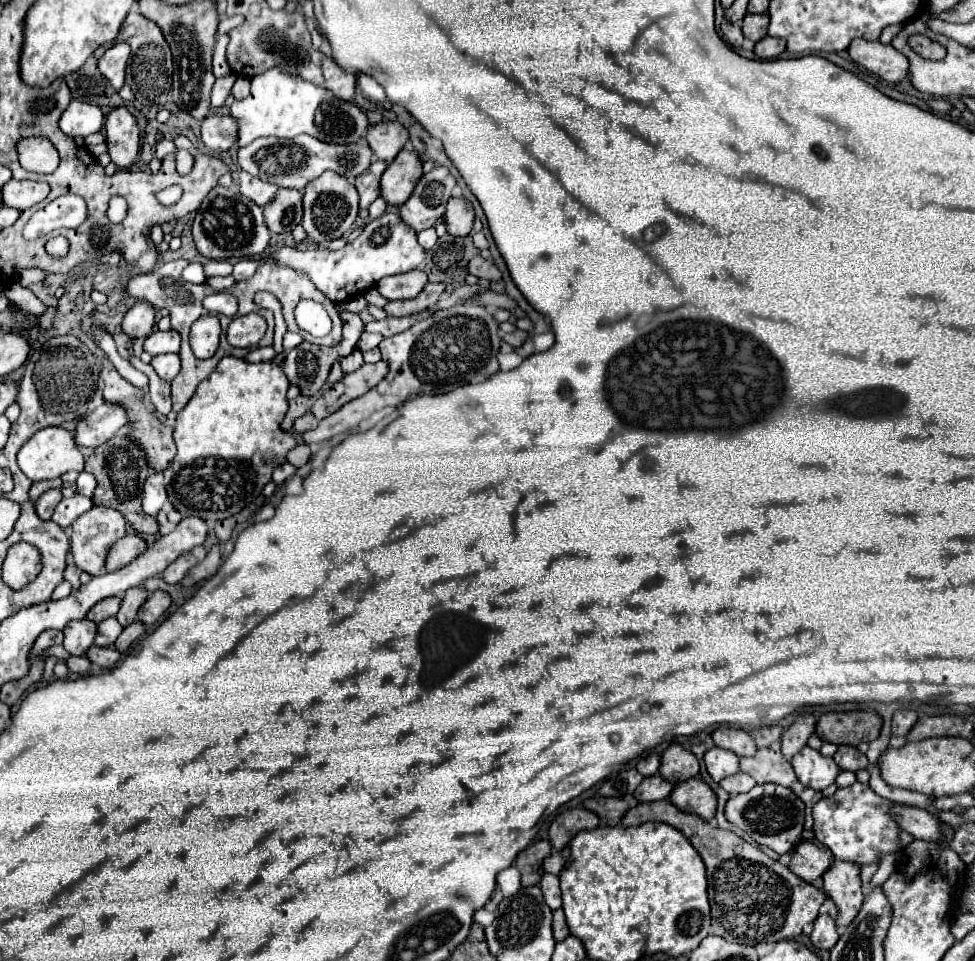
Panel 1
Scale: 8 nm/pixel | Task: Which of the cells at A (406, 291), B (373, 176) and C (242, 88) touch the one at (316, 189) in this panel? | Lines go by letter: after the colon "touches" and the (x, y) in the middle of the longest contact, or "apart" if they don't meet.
A: apart
B: touches (357, 192)
C: apart

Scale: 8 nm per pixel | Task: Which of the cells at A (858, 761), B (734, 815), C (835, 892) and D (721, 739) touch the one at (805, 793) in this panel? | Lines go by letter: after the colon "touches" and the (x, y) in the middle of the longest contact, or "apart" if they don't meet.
A: apart
B: touches (783, 786)
C: apart
D: touches (750, 755)

